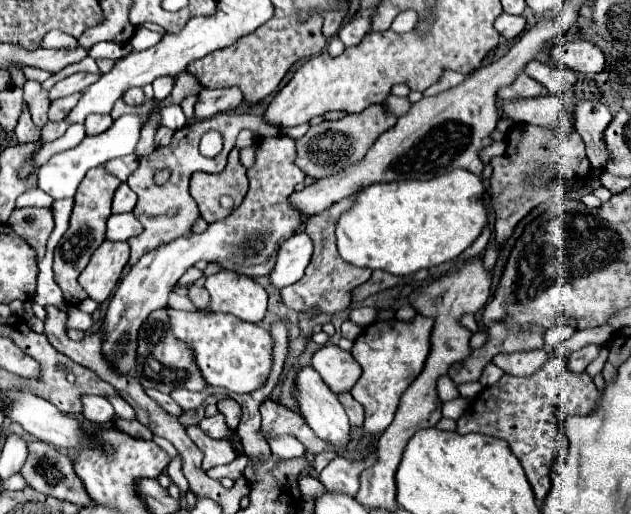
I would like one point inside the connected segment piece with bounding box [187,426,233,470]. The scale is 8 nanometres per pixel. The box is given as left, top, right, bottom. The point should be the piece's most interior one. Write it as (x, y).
(216, 452)

